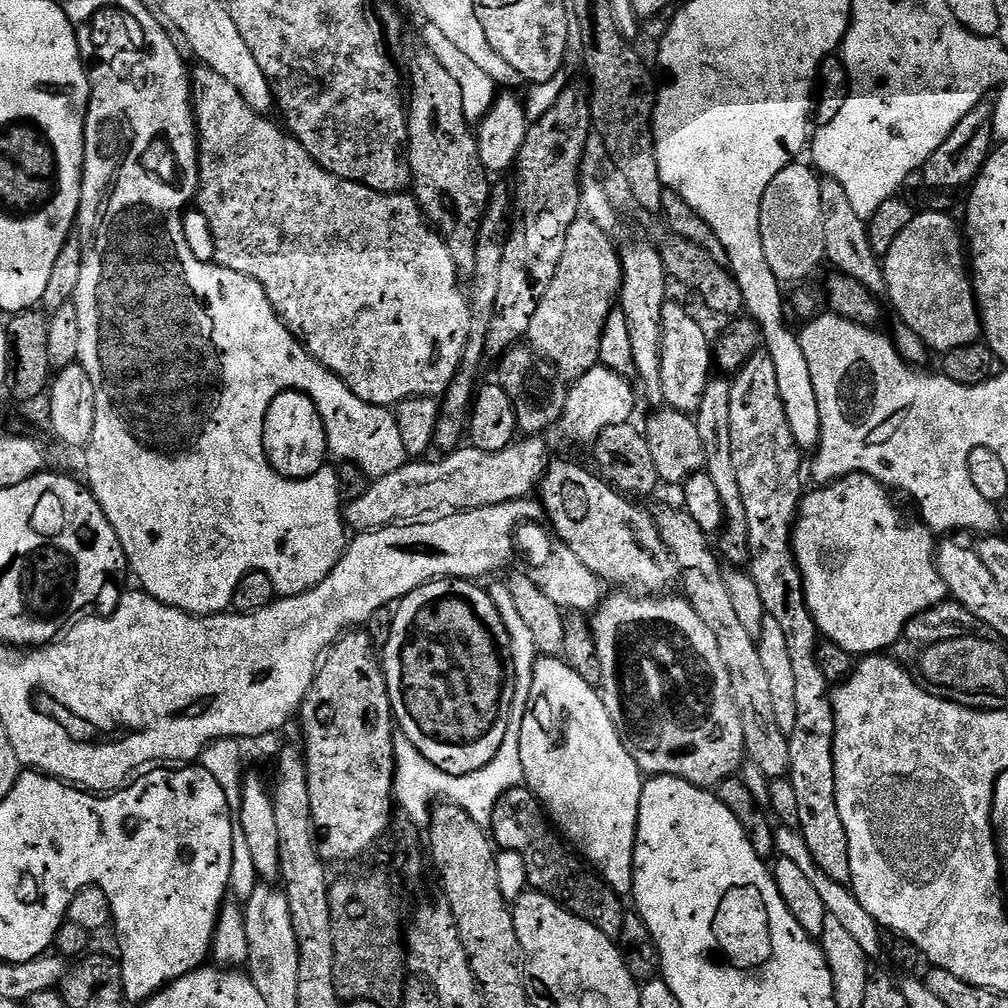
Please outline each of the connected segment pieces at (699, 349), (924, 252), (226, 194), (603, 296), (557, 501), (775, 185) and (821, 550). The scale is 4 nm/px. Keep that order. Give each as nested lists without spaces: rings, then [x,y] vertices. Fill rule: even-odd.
[[[665,303],[662,310],[662,394],[663,403],[667,407],[674,408],[678,412],[694,414],[700,409],[700,399],[704,396],[704,391],[710,379],[710,373],[714,368],[714,352],[710,347],[710,336],[704,333],[704,328],[683,308],[680,304]]]
[[[924,210],[921,216],[920,213],[913,215],[906,230],[894,238],[882,256],[888,287],[886,296],[892,299],[900,315],[897,317],[937,354],[975,344],[982,336],[980,310],[976,306],[970,264],[966,259],[966,240],[961,225],[959,228],[946,212]]]
[[[196,66],[196,69],[191,69],[190,83],[200,149],[200,182],[194,204],[200,207],[200,212],[212,231],[215,263],[257,280],[266,290],[266,298],[270,298],[276,315],[284,321],[285,326],[298,337],[319,364],[326,366],[342,382],[346,382],[346,386],[350,386],[350,390],[354,390],[354,394],[358,394],[362,402],[395,406],[412,396],[442,397],[462,362],[471,322],[471,306],[465,289],[460,289],[462,276],[456,271],[448,244],[434,230],[433,225],[425,220],[415,199],[408,194],[375,192],[354,180],[339,180],[334,174],[324,171],[312,161],[308,151],[296,141],[295,136],[278,124],[271,124],[265,115],[250,110],[250,106],[246,106],[246,98],[242,98],[242,94],[238,94],[238,90],[234,90],[234,86],[230,86],[230,82],[222,78],[222,74],[214,74],[214,70]]]
[[[577,218],[566,230],[564,237],[566,246],[562,250],[562,262],[558,262],[554,282],[546,286],[546,294],[542,294],[542,298],[538,301],[538,310],[534,310],[534,318],[530,318],[530,330],[526,340],[531,351],[541,361],[549,365],[552,363],[562,375],[569,376],[569,381],[575,382],[587,374],[591,368],[600,364],[602,330],[606,326],[606,318],[610,318],[610,314],[617,307],[620,299],[624,271],[620,265],[620,252],[612,245],[615,244],[613,237],[598,230],[598,226],[594,226],[592,220]]]
[[[553,459],[549,463],[544,479],[538,485],[538,499],[543,507],[547,523],[552,523],[551,531],[555,539],[561,540],[589,570],[601,581],[636,594],[664,594],[672,583],[677,583],[678,569],[672,551],[665,546],[655,519],[639,508],[627,495],[621,494],[601,478],[595,471],[587,472],[580,464],[568,460]]]
[[[793,162],[785,166],[785,168],[778,174],[778,178],[774,178],[774,182],[770,182],[770,186],[766,186],[766,194],[762,198],[762,210],[760,211],[762,250],[766,254],[766,262],[770,262],[770,270],[779,278],[779,280],[781,280],[781,282],[788,282],[788,280],[800,280],[796,282],[804,282],[804,279],[806,279],[820,263],[823,265],[826,260],[824,255],[824,239],[822,238],[822,196],[820,194],[821,179],[807,163],[805,163],[806,165],[800,163],[801,162]]]
[[[855,472],[852,476],[843,476],[841,480],[836,480],[832,484],[825,484],[815,489],[803,497],[800,502],[800,511],[796,517],[795,525],[792,529],[792,552],[796,555],[796,564],[800,567],[800,573],[804,579],[804,600],[808,603],[810,614],[814,618],[819,635],[825,640],[832,640],[842,650],[853,654],[880,654],[891,649],[896,640],[902,634],[902,630],[916,616],[922,614],[945,603],[949,599],[950,593],[942,574],[936,569],[936,554],[938,551],[938,540],[927,523],[907,524],[900,517],[898,509],[892,505],[889,489],[883,484],[879,484],[874,478],[870,478],[861,472]]]

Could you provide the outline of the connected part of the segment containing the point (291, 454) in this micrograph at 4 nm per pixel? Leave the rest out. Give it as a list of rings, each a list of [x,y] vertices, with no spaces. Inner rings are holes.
[[[283,392],[275,396],[264,419],[264,453],[277,472],[290,480],[305,480],[307,476],[313,476],[318,469],[325,467],[324,456],[329,455],[328,432],[310,397],[301,392]]]

